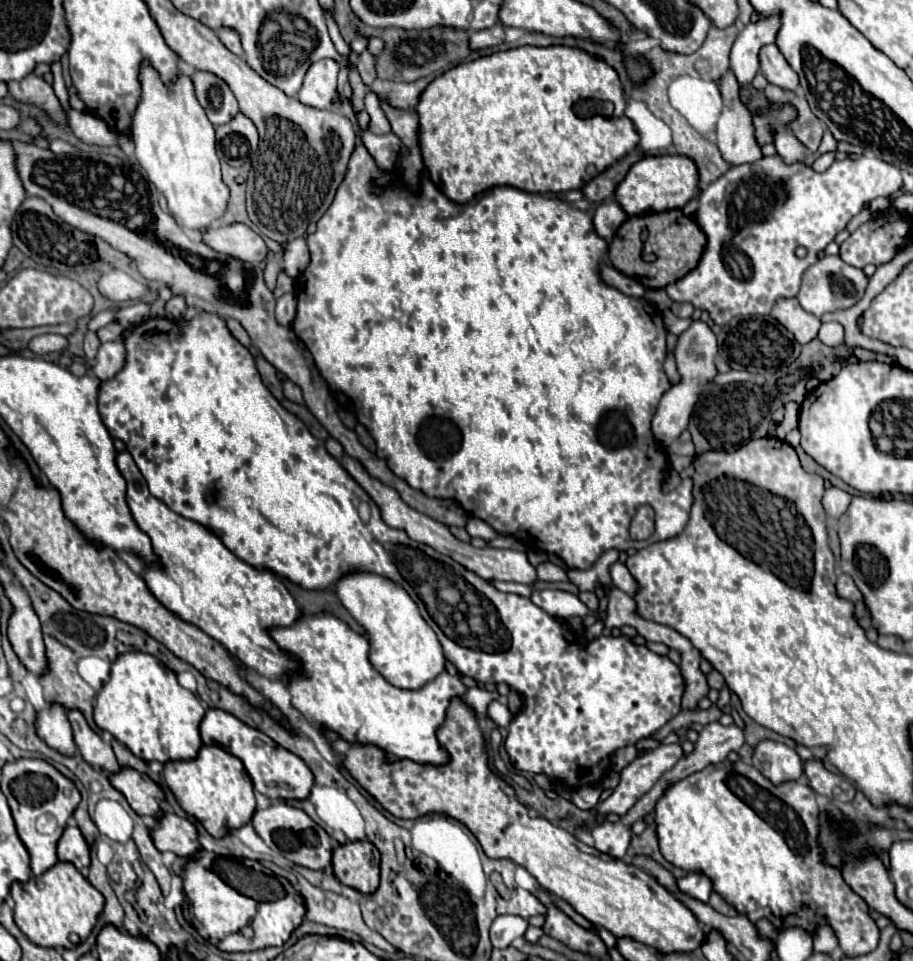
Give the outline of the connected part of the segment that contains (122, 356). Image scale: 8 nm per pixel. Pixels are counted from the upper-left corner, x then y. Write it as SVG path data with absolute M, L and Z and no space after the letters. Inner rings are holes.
M104 342L98 350L98 356L94 360L92 372L98 376L102 382L114 378L126 362L126 348L122 342Z

